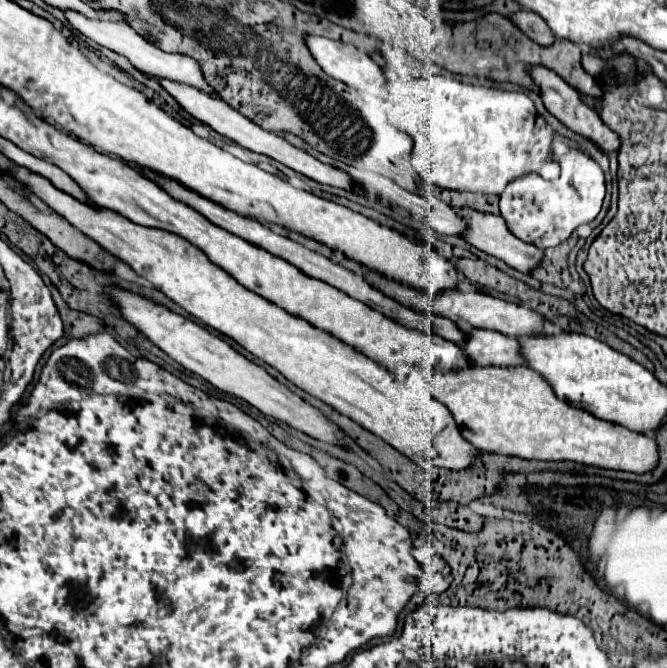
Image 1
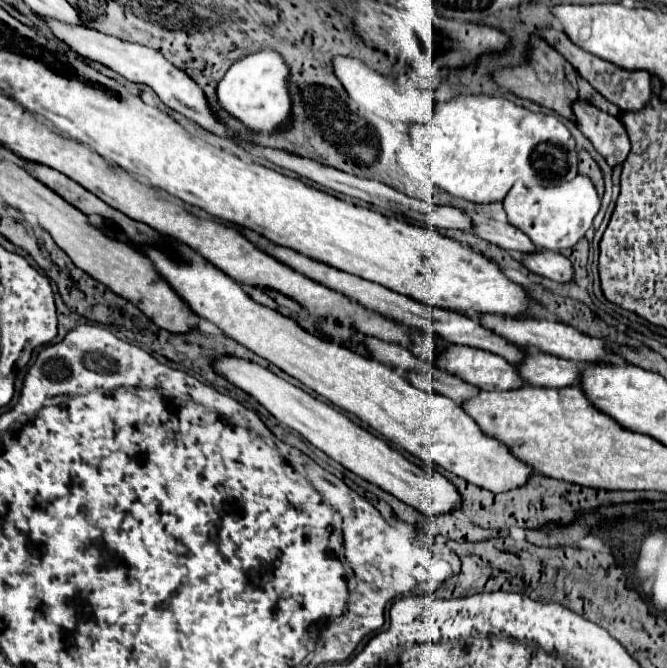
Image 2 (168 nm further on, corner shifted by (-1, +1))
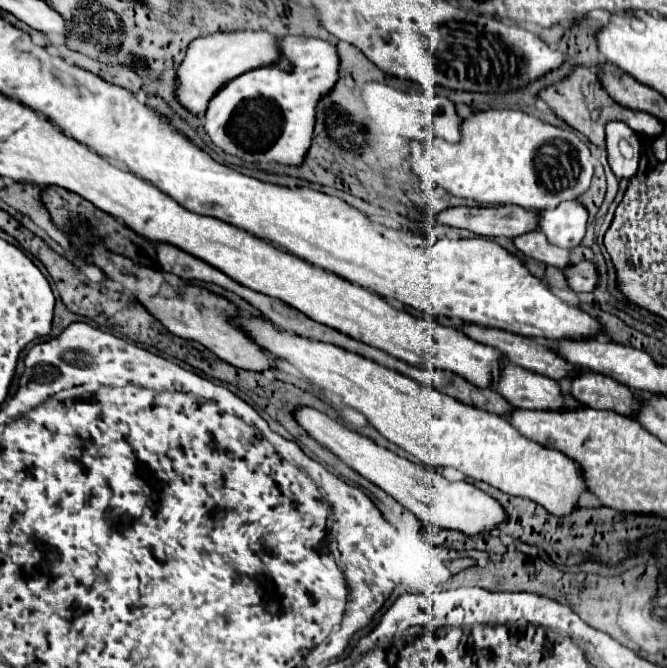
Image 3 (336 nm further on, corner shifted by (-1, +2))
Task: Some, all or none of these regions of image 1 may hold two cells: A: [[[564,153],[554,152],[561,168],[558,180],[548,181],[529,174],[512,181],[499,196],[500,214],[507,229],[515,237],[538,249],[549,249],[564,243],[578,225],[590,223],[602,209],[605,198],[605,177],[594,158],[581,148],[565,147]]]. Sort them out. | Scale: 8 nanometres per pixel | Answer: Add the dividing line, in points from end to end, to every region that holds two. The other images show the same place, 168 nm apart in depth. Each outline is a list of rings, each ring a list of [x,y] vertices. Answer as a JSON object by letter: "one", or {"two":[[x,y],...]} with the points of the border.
{"A":"one"}

